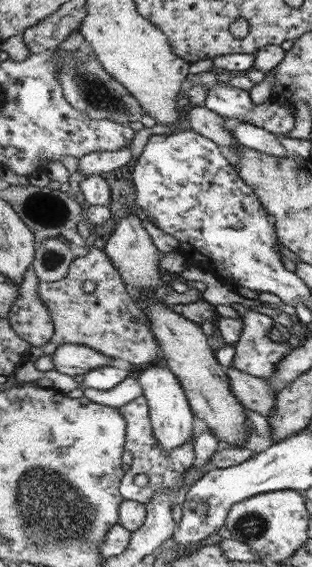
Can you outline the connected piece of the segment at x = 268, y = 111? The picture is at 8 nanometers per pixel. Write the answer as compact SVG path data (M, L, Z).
M208 70L205 73L190 74L189 83L191 83L192 86L208 87L202 105L207 106L215 113L221 114L224 118L230 117L238 119L240 122L261 126L277 137L285 137L285 135L289 134L295 127L295 114L291 106L284 105L281 107L270 98L265 100L262 104L253 104L248 91L223 83L223 80L219 79L219 74L217 75L215 72Z

